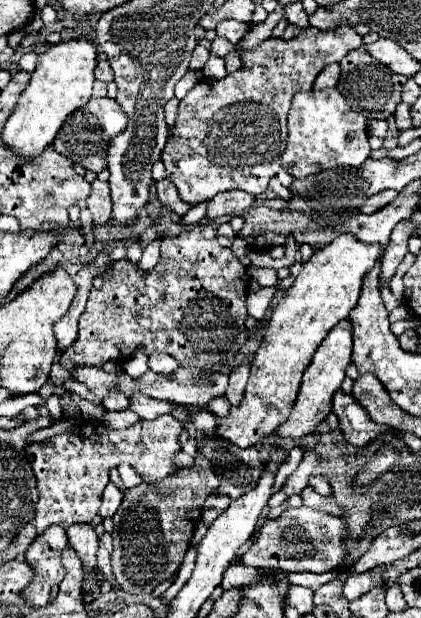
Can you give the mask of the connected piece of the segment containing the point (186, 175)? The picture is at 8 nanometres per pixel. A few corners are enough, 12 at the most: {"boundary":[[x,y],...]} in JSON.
{"boundary":[[271,36],[199,80],[161,154],[189,204],[265,192],[287,112],[363,38]]}

